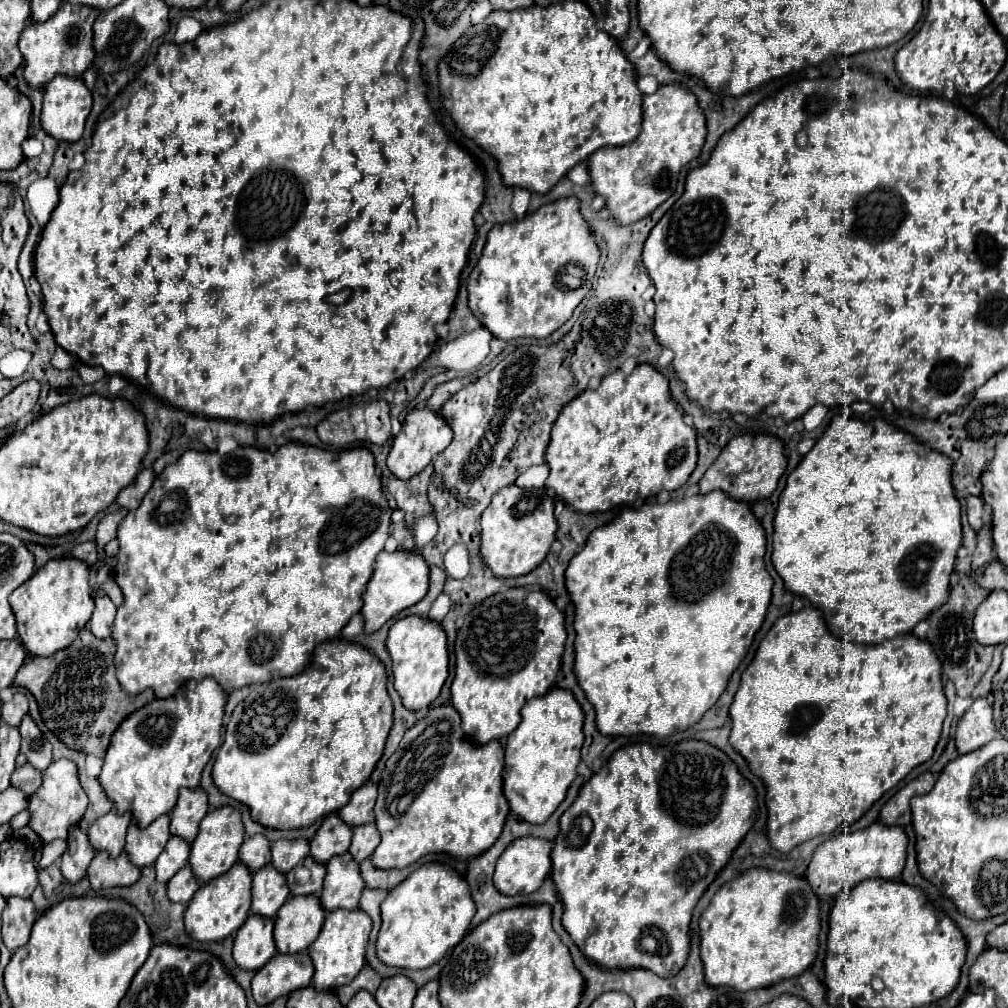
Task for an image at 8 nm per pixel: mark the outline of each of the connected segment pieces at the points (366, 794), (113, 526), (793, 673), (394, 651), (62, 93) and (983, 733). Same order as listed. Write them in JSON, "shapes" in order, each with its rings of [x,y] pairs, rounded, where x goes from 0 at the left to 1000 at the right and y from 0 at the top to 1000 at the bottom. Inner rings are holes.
{"shapes":[[[[369,775],[361,777],[357,783],[353,783],[345,795],[343,801],[335,805],[335,809],[347,818],[359,818],[371,814],[371,797],[373,797],[373,779]]],[[[111,507],[111,509],[107,509],[107,511],[99,517],[97,529],[95,529],[95,539],[97,539],[97,545],[99,545],[99,547],[101,547],[101,543],[103,543],[107,537],[111,537],[111,535],[115,533],[117,521],[119,521],[119,517],[121,517],[123,513],[125,513],[123,507]]],[[[798,602],[792,608],[784,608],[774,612],[760,632],[754,636],[754,642],[748,650],[748,656],[736,668],[734,684],[728,689],[728,697],[724,699],[726,741],[742,755],[744,763],[760,777],[760,799],[762,799],[762,832],[768,842],[782,846],[790,838],[817,826],[825,826],[835,816],[851,814],[879,785],[891,779],[907,761],[921,755],[927,747],[929,737],[935,729],[935,717],[938,713],[938,689],[935,678],[935,660],[925,640],[919,634],[911,634],[905,628],[891,630],[887,634],[877,636],[877,640],[853,640],[841,638],[833,632],[825,630],[815,614],[815,606],[810,602]]],[[[405,610],[387,622],[383,642],[389,652],[391,682],[397,688],[399,697],[407,705],[425,701],[437,689],[440,676],[444,674],[444,638],[438,620],[423,612]]],[[[54,76],[54,80],[50,80],[46,84],[46,90],[44,90],[44,106],[42,106],[42,126],[44,130],[54,138],[58,140],[77,140],[83,132],[83,122],[85,122],[85,116],[91,108],[91,92],[89,88],[85,86],[85,82],[79,78],[79,76]]],[[[968,693],[948,723],[948,743],[950,747],[962,747],[978,739],[988,731],[988,721],[984,715],[984,699],[980,693]]]]}

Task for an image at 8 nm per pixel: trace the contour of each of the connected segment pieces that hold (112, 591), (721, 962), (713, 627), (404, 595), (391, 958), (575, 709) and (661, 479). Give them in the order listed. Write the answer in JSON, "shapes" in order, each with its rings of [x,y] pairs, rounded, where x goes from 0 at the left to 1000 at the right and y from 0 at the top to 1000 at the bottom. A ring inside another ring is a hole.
{"shapes":[[[[115,576],[103,578],[99,584],[103,584],[116,602],[118,602],[121,599],[121,596],[123,596],[123,594],[121,594],[121,584],[117,582],[117,578],[115,578]]],[[[760,860],[742,862],[742,864],[738,864],[734,870],[726,872],[724,876],[718,876],[718,878],[710,884],[710,888],[706,890],[704,900],[696,906],[696,912],[694,912],[694,928],[696,928],[694,949],[696,949],[696,955],[698,955],[700,975],[706,977],[706,979],[722,977],[722,979],[728,979],[728,981],[732,981],[732,983],[744,983],[744,981],[764,979],[764,977],[768,977],[770,973],[776,973],[776,971],[790,969],[790,967],[798,965],[798,963],[806,957],[806,953],[810,951],[810,945],[812,945],[812,926],[813,926],[813,892],[810,890],[810,886],[806,884],[806,880],[802,878],[802,874],[800,874],[798,870],[790,870],[788,866],[770,866],[770,864],[764,864],[764,862],[760,862]]],[[[704,487],[700,491],[687,491],[675,497],[663,499],[639,499],[635,503],[621,504],[603,521],[589,525],[585,529],[581,543],[565,557],[562,564],[562,584],[565,586],[567,598],[571,602],[571,654],[569,668],[573,672],[575,682],[591,703],[591,721],[597,729],[667,729],[671,725],[679,725],[685,719],[692,717],[696,709],[714,693],[718,688],[724,670],[740,652],[750,626],[754,624],[764,594],[766,594],[766,572],[758,563],[760,549],[760,533],[754,517],[748,513],[746,505],[738,497],[728,497],[718,487]]],[[[395,545],[391,549],[377,547],[373,553],[371,570],[363,580],[363,588],[359,590],[359,594],[361,594],[359,610],[363,616],[361,626],[371,628],[385,614],[389,614],[393,608],[415,598],[425,586],[425,566],[427,566],[427,563],[415,547],[401,547],[401,545]]],[[[421,856],[381,892],[373,945],[387,959],[423,961],[460,932],[470,906],[464,874],[442,856]]],[[[548,682],[542,689],[518,701],[518,715],[504,729],[500,751],[500,789],[506,805],[518,814],[540,816],[556,799],[571,771],[579,737],[579,705],[563,684]]],[[[643,360],[631,362],[625,372],[619,372],[613,366],[601,372],[593,386],[581,386],[556,408],[542,447],[542,459],[546,463],[542,481],[575,509],[603,507],[613,499],[629,499],[633,495],[649,493],[655,487],[669,487],[677,483],[690,465],[690,432],[690,426],[679,418],[679,412],[667,398],[663,376],[657,370]]]]}

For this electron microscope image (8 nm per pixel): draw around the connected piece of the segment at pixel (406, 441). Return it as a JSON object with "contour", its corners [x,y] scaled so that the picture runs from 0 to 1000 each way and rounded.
{"contour":[[[411,404],[405,408],[399,428],[393,432],[389,439],[389,447],[385,451],[385,465],[397,475],[409,473],[411,469],[417,469],[435,449],[438,449],[446,441],[448,434],[450,428],[437,410],[429,408],[427,404]]]}

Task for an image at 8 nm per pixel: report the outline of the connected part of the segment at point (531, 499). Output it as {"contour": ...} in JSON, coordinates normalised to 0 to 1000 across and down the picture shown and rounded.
{"contour":[[[504,481],[496,485],[476,515],[476,547],[492,572],[516,572],[532,564],[544,551],[552,535],[550,495],[538,485],[518,485]]]}

